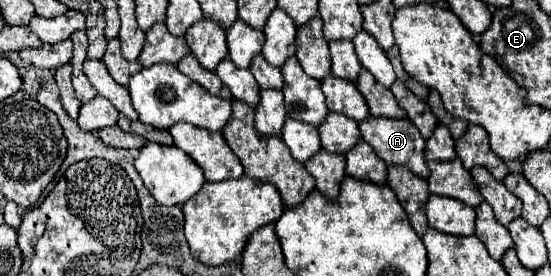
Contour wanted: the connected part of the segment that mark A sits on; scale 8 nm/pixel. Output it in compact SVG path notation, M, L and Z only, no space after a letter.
M368 116L358 126L360 126L360 132L362 132L362 138L374 148L374 152L386 164L404 166L410 172L414 172L416 176L420 176L420 178L426 178L430 174L430 170L426 166L426 160L424 160L424 142L426 140L420 136L418 128L408 118L394 120L394 118L374 118L374 116Z

